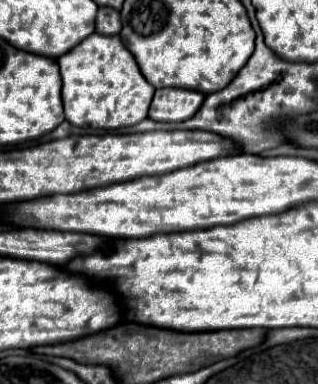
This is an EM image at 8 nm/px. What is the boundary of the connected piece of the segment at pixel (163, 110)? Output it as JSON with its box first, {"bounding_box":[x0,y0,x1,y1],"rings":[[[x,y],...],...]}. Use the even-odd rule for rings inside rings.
{"bounding_box":[149,89,205,121],"rings":[[[157,89],[149,107],[153,121],[185,121],[197,113],[205,95],[189,89]]]}

